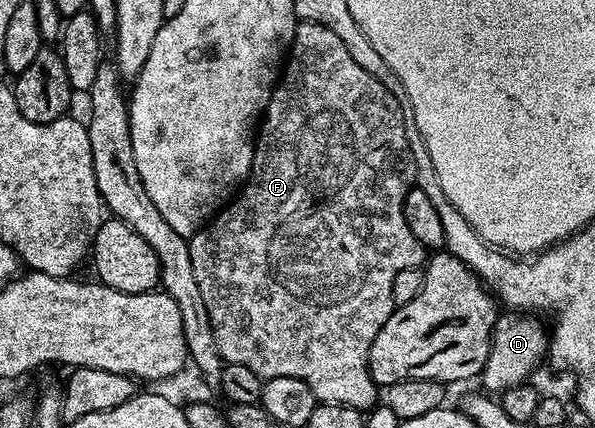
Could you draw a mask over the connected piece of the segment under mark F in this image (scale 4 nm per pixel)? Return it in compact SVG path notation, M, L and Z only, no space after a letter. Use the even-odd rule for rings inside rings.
M299 21L296 24L281 76L271 90L267 108L257 126L251 173L234 200L189 238L193 275L197 278L197 287L201 291L205 308L209 310L213 335L217 335L217 351L221 351L226 364L249 367L249 371L257 371L257 375L264 379L301 379L309 383L309 391L313 391L316 402L325 405L344 405L360 411L375 408L381 397L381 389L371 377L367 360L381 327L389 319L392 309L396 308L393 279L397 276L397 271L420 268L425 261L423 245L417 243L413 231L409 231L409 223L405 223L405 195L416 184L415 156L411 150L412 138L407 138L409 121L404 106L401 101L399 106L399 101L396 94L389 92L377 78L365 71L365 67L361 67L361 63L357 63L357 59L353 59L353 55L349 55L349 47L345 47L345 43L341 43L341 39L337 39L329 27L312 21Z

